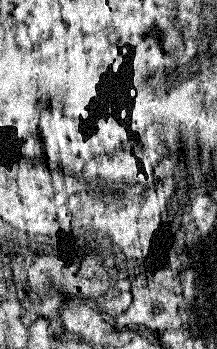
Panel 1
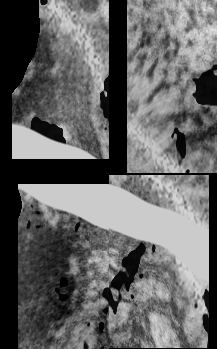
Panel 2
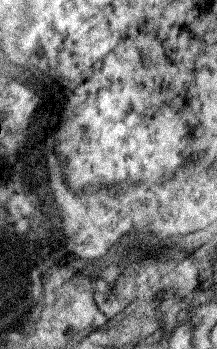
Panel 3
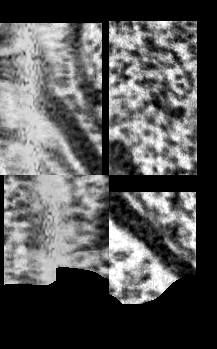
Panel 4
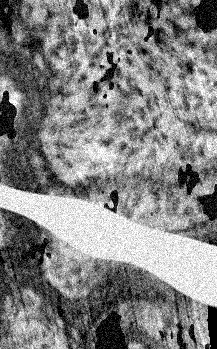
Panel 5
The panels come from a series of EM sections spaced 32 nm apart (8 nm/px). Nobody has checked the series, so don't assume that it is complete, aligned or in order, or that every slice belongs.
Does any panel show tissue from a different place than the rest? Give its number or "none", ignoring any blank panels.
4

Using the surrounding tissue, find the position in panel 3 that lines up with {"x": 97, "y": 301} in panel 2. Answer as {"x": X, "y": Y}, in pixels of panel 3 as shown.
{"x": 53, "y": 333}

